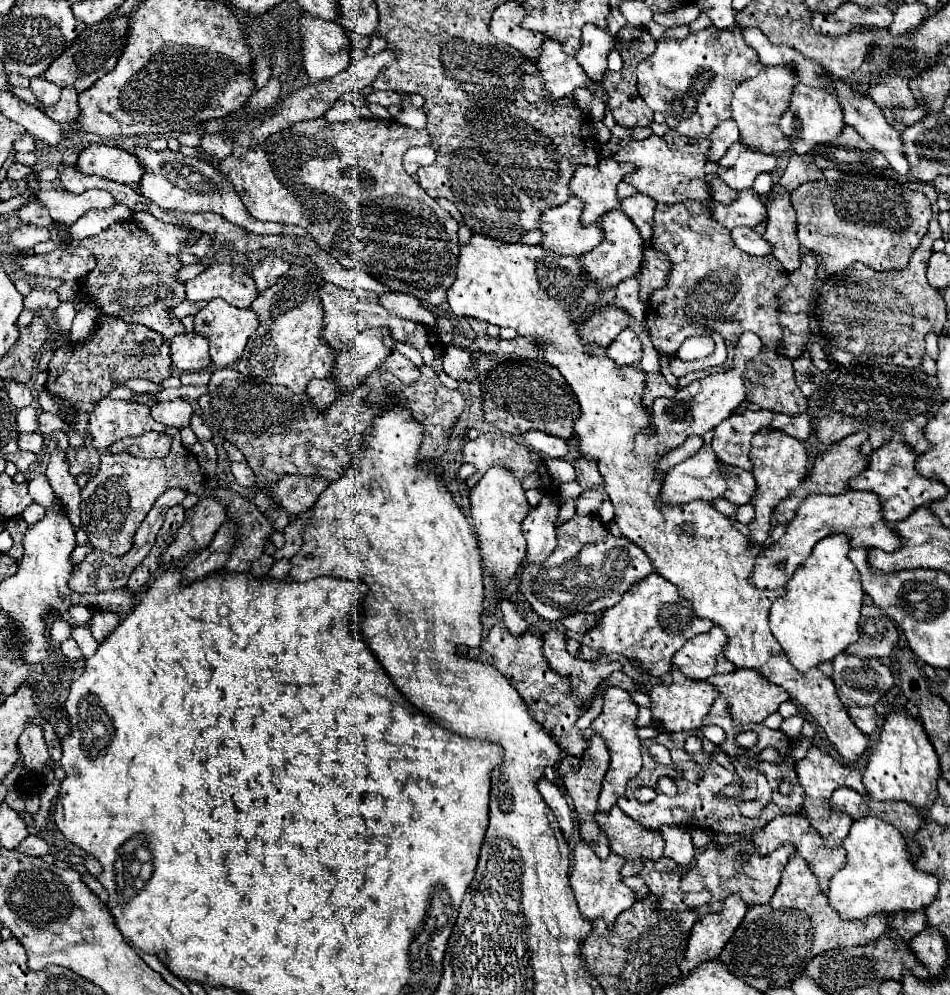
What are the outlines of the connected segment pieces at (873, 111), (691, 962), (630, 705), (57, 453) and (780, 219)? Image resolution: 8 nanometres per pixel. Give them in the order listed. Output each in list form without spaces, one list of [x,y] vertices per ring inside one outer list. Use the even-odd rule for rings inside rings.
[[[835,80],[835,88],[837,88],[837,96],[839,96],[839,104],[843,108],[843,116],[845,116],[845,124],[853,126],[875,150],[879,150],[887,162],[891,164],[893,170],[897,170],[899,174],[905,174],[909,170],[909,162],[907,156],[903,152],[903,140],[901,140],[901,132],[897,132],[887,118],[883,116],[883,108],[877,106],[869,96],[861,96],[857,94],[853,88],[849,88],[847,84],[843,84],[843,80]]]
[[[729,894],[719,914],[709,912],[701,920],[697,920],[695,926],[691,928],[691,938],[685,960],[681,964],[681,972],[687,974],[697,964],[717,958],[723,946],[733,936],[735,928],[741,924],[745,912],[747,912],[745,900],[739,894]]]
[[[609,686],[605,690],[603,700],[605,700],[603,712],[593,720],[591,728],[595,730],[595,734],[599,734],[607,742],[607,748],[611,752],[611,764],[609,764],[609,770],[607,770],[605,780],[603,780],[599,808],[597,808],[597,810],[611,810],[611,806],[617,802],[617,798],[623,796],[627,782],[631,778],[635,778],[637,772],[641,770],[641,738],[637,736],[637,732],[639,732],[639,726],[637,726],[639,706],[635,704],[635,700],[631,698],[631,694],[627,690],[615,688],[615,686]]]
[[[57,446],[51,452],[51,462],[47,466],[47,478],[55,494],[63,500],[63,508],[67,512],[67,518],[71,520],[73,526],[79,526],[79,484],[73,474],[69,474],[69,460],[67,454]]]
[[[779,186],[773,188],[775,192],[775,198],[767,204],[767,240],[773,240],[775,244],[775,252],[773,256],[783,264],[783,268],[787,272],[793,272],[799,268],[801,264],[801,244],[797,240],[797,222],[795,222],[795,210],[791,208],[791,202],[789,202],[789,192],[783,192]]]

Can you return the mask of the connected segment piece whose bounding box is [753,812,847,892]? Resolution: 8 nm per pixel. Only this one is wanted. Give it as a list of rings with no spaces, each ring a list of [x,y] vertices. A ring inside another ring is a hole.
[[[783,814],[783,816],[777,816],[773,818],[763,830],[759,830],[757,834],[753,834],[753,840],[755,840],[755,846],[759,850],[759,854],[771,854],[773,850],[777,850],[779,846],[783,846],[785,842],[793,842],[797,852],[811,864],[811,870],[815,872],[815,876],[819,878],[819,888],[823,892],[827,892],[829,888],[829,882],[831,882],[831,876],[843,868],[845,860],[847,860],[847,852],[843,850],[843,846],[839,848],[827,848],[823,844],[823,838],[819,836],[819,832],[811,826],[809,818],[803,816],[803,814]]]

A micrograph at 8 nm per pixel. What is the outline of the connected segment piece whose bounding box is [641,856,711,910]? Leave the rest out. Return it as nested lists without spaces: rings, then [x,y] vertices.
[[[667,856],[659,860],[643,860],[641,876],[645,878],[649,892],[661,898],[661,908],[667,910],[697,910],[711,900],[709,892],[679,892],[681,886],[681,866]]]

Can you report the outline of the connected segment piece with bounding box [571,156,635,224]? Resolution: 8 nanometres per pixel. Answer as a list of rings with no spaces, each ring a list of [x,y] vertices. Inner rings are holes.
[[[613,156],[603,158],[597,166],[579,166],[571,178],[571,190],[585,202],[583,224],[597,222],[603,214],[619,208],[617,184],[633,172],[633,164],[617,162]]]

